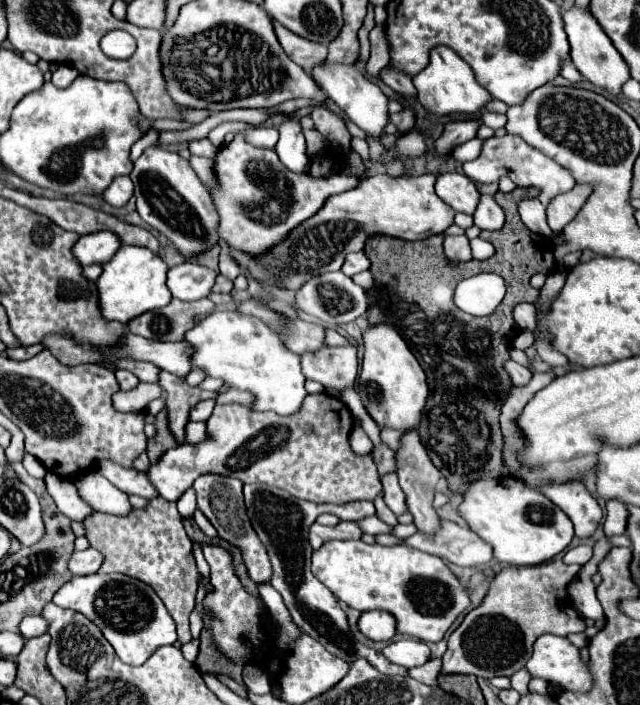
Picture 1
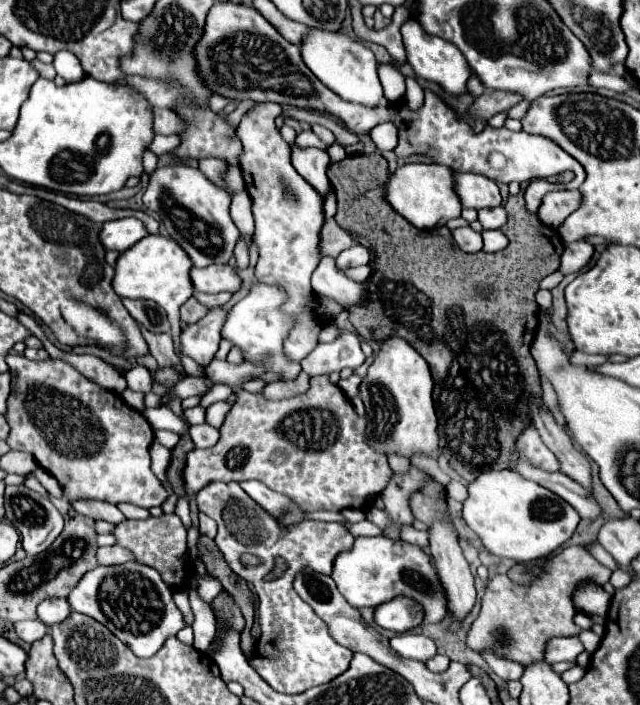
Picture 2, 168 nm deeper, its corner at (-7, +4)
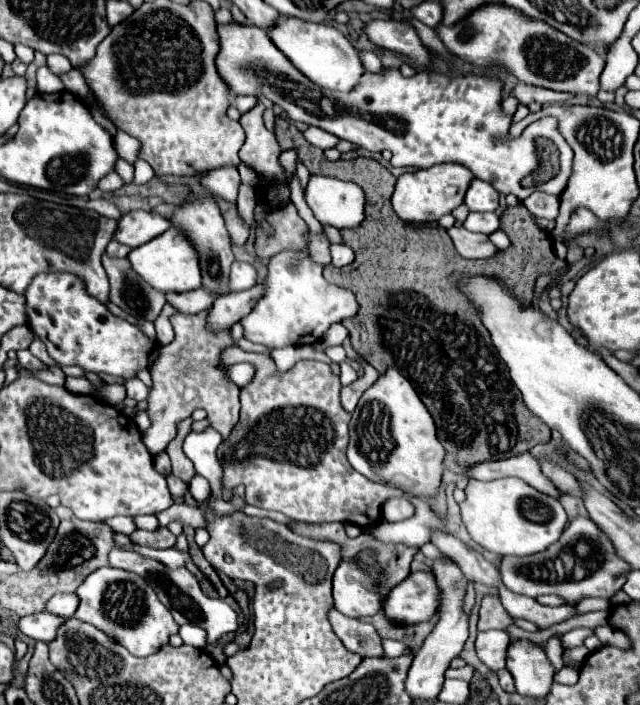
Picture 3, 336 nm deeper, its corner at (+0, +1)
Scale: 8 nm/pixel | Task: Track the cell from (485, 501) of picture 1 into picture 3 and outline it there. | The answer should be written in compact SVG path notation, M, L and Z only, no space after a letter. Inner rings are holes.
M500 478L494 482L470 480L466 500L460 504L460 510L468 534L480 546L498 556L530 556L534 552L542 552L558 540L568 522L566 512L556 498L528 486L518 478Z

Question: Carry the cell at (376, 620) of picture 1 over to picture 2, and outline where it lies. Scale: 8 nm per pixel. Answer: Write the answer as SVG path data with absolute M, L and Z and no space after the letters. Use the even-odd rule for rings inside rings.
M395 597L393 601L375 607L375 623L395 633L409 631L421 625L421 607L407 597Z

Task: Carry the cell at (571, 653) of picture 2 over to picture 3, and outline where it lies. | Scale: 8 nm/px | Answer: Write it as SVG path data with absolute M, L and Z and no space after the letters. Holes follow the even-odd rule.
M574 628L574 630L564 634L562 642L564 642L564 646L574 648L574 646L580 646L584 642L584 638L590 636L590 634L594 634L594 628Z

